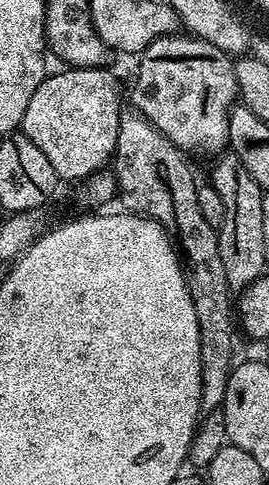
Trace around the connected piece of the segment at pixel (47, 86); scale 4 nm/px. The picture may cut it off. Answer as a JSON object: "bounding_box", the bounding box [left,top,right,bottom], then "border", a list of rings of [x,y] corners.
{"bounding_box":[20,68,121,184],"border":[[[64,68],[61,74],[49,73],[44,82],[38,84],[34,96],[30,96],[30,104],[26,104],[26,116],[22,116],[20,130],[38,144],[46,160],[50,160],[57,179],[64,181],[65,178],[72,184],[109,165],[118,144],[121,109],[120,90],[108,68]]]}

